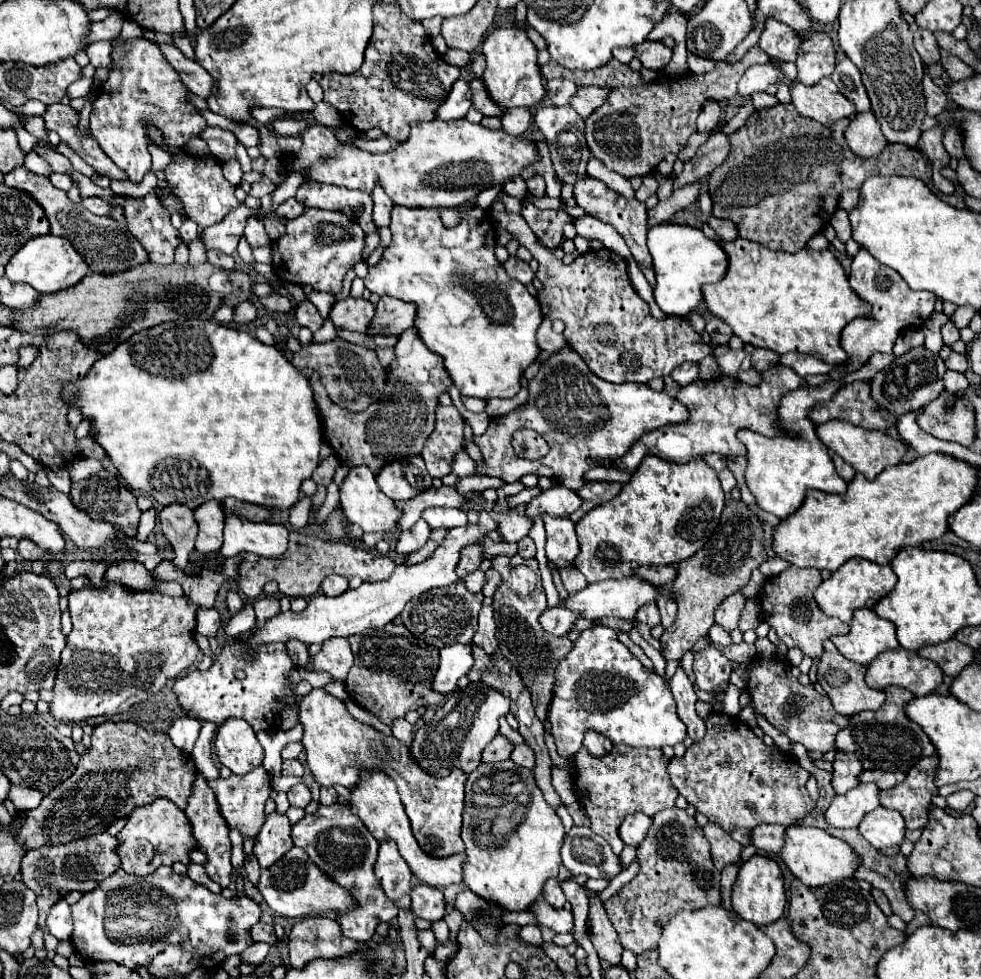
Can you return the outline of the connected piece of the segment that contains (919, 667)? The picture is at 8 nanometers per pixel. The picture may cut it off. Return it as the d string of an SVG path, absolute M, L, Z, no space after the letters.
M897 648L881 654L881 658L867 666L865 682L877 690L895 684L911 690L915 696L927 696L935 692L943 676L943 670L935 662L921 658L917 652Z

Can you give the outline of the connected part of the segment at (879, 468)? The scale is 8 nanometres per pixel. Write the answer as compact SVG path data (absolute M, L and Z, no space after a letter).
M829 420L821 426L817 426L817 436L819 440L831 448L835 454L839 454L847 464L851 464L857 472L861 472L865 478L873 480L877 478L877 474L881 474L887 466L893 466L893 464L899 464L907 452L907 448L887 436L887 434L881 434L877 430L865 430L865 428L859 428L859 426L853 426L851 422L841 422L841 420Z

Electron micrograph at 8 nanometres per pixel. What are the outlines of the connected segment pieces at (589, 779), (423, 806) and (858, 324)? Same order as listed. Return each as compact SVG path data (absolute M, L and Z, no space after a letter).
M613 746L613 750L601 758L593 758L585 748L581 748L573 756L573 768L577 772L577 790L581 804L591 820L591 830L603 836L615 854L621 854L623 842L617 834L617 826L621 826L627 814L643 812L657 814L665 808L673 808L677 800L677 790L671 784L667 774L669 758L663 756L661 750L653 748L631 748L631 746Z
M313 688L301 700L299 722L305 726L303 746L307 752L307 766L321 786L345 786L353 788L361 780L361 772L385 772L395 780L401 802L411 820L413 836L419 846L431 856L451 856L465 852L461 840L461 814L463 814L463 790L467 774L453 770L449 776L429 776L413 762L409 746L399 742L393 734L385 736L373 726L361 724L349 712L343 700L331 696L323 688Z
M859 248L857 256L853 258L849 282L851 282L851 288L873 306L873 320L857 318L843 330L841 346L851 356L851 360L845 364L845 370L861 368L863 362L867 362L875 350L891 354L893 342L897 340L901 330L905 330L907 326L923 326L927 318L933 314L933 306L937 300L933 292L911 290L907 282L893 268L887 268L881 262L877 262L865 248Z

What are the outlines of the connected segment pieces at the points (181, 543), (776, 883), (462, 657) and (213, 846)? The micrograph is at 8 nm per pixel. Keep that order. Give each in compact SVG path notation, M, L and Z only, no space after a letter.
M169 504L159 512L159 520L163 526L165 538L175 548L173 566L185 572L189 564L189 554L193 552L193 544L197 536L197 524L195 524L193 512L181 504Z
M755 854L747 862L741 864L741 870L737 874L737 882L733 884L733 910L743 918L757 926L767 926L775 920L779 920L785 912L787 896L785 896L785 884L783 884L783 870L781 866L761 854Z
M453 644L441 648L439 670L433 680L433 688L441 694L455 690L457 680L465 676L473 666L473 646L471 644Z
M199 772L195 782L193 782L193 794L189 796L185 814L193 826L193 834L197 838L197 846L201 852L207 854L207 864L205 870L209 874L211 880L215 880L217 884L221 884L223 888L227 888L231 884L231 874L233 874L233 866L231 866L231 840L229 840L229 826L225 822L225 818L221 818L221 812L217 812L217 798L213 794L213 790L207 784L207 778Z

